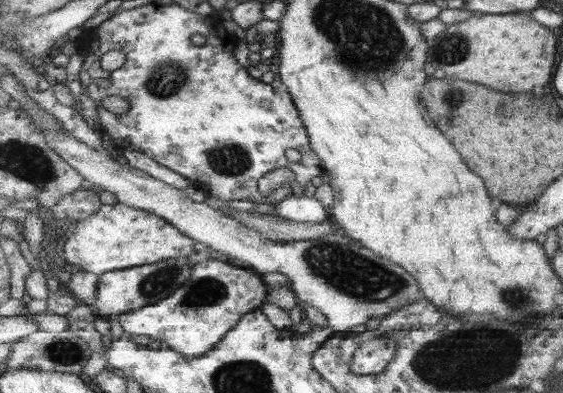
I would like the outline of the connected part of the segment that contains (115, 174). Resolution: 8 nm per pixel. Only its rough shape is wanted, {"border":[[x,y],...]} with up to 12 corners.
{"border":[[40,130],[86,180],[190,238],[280,272],[335,333],[424,299],[342,231],[276,242],[185,190]]}

